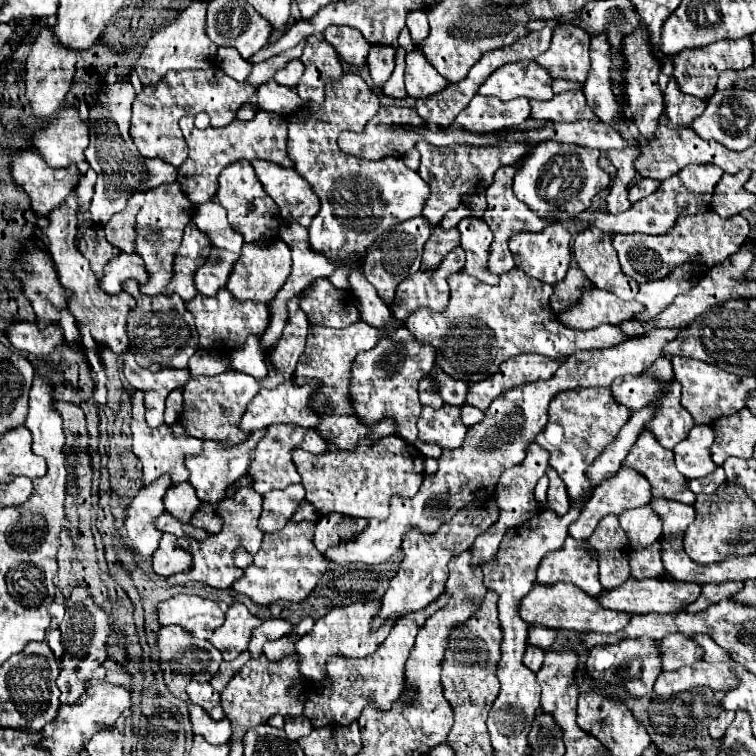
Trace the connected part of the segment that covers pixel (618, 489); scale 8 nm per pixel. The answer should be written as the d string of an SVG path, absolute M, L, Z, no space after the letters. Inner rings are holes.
M626 467L626 469L620 469L620 471L616 473L616 477L604 481L602 485L598 485L598 487L594 489L594 493L592 493L592 497L588 499L588 503L584 505L580 517L568 527L568 533L570 533L570 537L574 537L574 539L578 539L578 541L586 541L586 539L594 533L596 525L600 523L600 519L602 519L604 515L610 515L610 513L612 513L612 515L620 515L620 513L626 511L626 509L636 509L636 507L648 505L650 499L652 499L652 493L650 493L648 481L646 481L640 473L636 473L634 469L628 469L628 467Z

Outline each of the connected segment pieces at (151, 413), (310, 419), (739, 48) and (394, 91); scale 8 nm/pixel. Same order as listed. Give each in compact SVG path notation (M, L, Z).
M128 351L124 353L122 359L122 371L126 375L126 381L130 389L142 391L144 393L144 403L146 403L146 423L150 427L160 427L164 423L164 403L166 397L174 389L184 389L186 383L190 381L190 371L180 369L160 369L160 371L150 371L134 359L134 355Z
M288 379L272 391L260 389L260 393L248 405L248 411L242 415L240 429L244 433L252 433L252 431L258 431L258 429L268 429L270 425L276 425L276 423L296 423L300 427L316 427L320 417L310 409L310 395L318 387L320 387L320 383L316 379L308 381L306 385L296 385L292 379Z
M750 37L738 39L738 41L720 41L720 43L712 43L712 47L700 47L700 49L688 49L678 53L676 57L672 57L674 63L674 71L672 77L678 83L680 91L686 95L694 95L700 99L708 99L712 97L714 89L716 89L716 81L720 77L722 71L726 69L746 69L752 65L754 53L752 53L752 41Z
M398 47L396 69L394 69L392 77L390 77L390 79L384 83L384 87L382 87L384 95L394 97L394 99L404 99L404 97L408 97L406 87L404 87L404 67L406 67L406 63L404 63L404 51Z

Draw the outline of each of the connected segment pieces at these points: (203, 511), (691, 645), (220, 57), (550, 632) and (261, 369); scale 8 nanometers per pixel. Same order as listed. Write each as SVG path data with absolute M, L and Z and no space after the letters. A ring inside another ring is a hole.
M202 503L202 505L198 507L198 511L196 511L196 515L192 515L190 525L200 527L200 529L204 529L204 531L208 531L208 533L218 533L220 527L222 527L222 519L214 513L214 505Z
M674 633L662 639L660 645L662 645L664 671L674 671L686 665L694 665L696 661L702 661L704 649L700 649L700 645L692 637Z
M218 47L216 61L220 63L220 69L222 69L226 75L230 75L232 79L236 79L236 81L248 79L250 71L252 71L252 65L250 65L248 61L244 61L236 51L226 49L226 47Z
M530 625L528 627L528 645L540 647L540 649L548 649L556 641L556 635L558 635L556 629L548 629L548 627L540 627L540 625Z
M250 335L244 347L236 347L236 351L226 351L232 371L240 371L256 379L264 379L268 375L264 353L260 351L260 339L262 335Z

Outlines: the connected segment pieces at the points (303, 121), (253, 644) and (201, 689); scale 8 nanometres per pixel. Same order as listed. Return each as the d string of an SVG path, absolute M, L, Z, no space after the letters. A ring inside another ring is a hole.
M344 73L336 81L328 81L324 85L326 99L324 103L314 105L302 105L296 113L288 117L288 157L294 163L294 169L312 185L314 193L320 197L320 211L314 215L310 227L308 227L308 241L314 251L320 251L328 261L338 263L340 269L336 269L328 281L336 289L350 291L348 283L348 269L352 261L360 261L366 255L366 249L374 243L378 235L382 235L386 229L390 229L396 223L402 223L406 219L418 217L422 213L422 207L430 195L428 183L420 179L418 171L412 171L404 165L402 159L386 157L382 161L366 161L360 157L346 155L338 149L336 137L342 131L364 131L364 125L378 113L380 99L378 95L366 85L366 81L360 75Z
M266 619L262 621L260 627L254 629L252 633L252 639L250 639L250 657L260 657L262 655L262 645L266 641L274 641L274 639L280 639L284 635L288 635L288 631L292 631L292 625L284 619Z
M190 681L186 687L186 693L194 705L200 705L206 709L206 713L214 719L220 721L224 717L222 707L220 707L220 693L212 691L210 683L200 683L200 681Z

